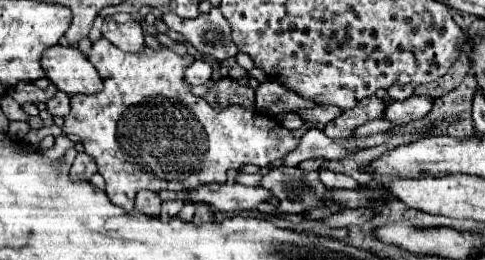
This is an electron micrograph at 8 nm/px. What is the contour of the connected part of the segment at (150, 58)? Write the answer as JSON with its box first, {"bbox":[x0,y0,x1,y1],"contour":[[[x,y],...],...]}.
{"bbox":[63,37,299,211],"contour":[[[101,37],[93,43],[87,59],[99,71],[103,89],[91,95],[71,97],[71,113],[65,117],[63,133],[75,135],[85,145],[85,153],[97,161],[99,173],[105,177],[107,197],[125,211],[133,209],[135,195],[141,189],[191,191],[191,187],[203,183],[225,183],[227,171],[237,171],[237,167],[247,163],[267,167],[293,151],[299,143],[291,131],[279,125],[271,115],[261,115],[239,105],[215,109],[203,97],[193,95],[191,85],[183,79],[183,71],[193,63],[189,53],[177,55],[165,45],[159,49],[143,47],[139,53],[125,53]]]}

